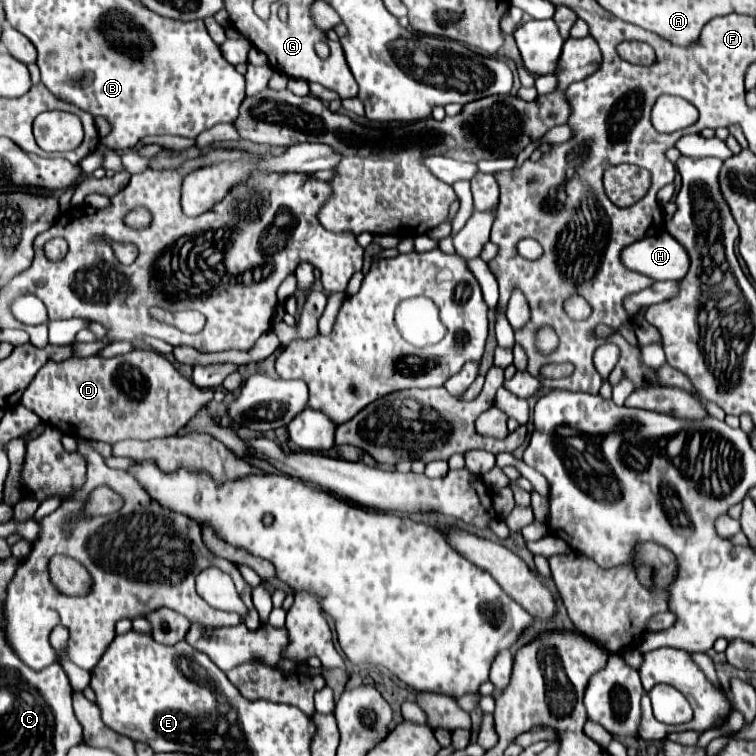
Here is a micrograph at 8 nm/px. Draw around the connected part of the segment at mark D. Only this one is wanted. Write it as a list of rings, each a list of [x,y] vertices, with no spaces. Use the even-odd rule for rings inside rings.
[[[134,348],[126,354],[118,354],[112,358],[90,356],[90,358],[68,358],[62,362],[46,362],[36,378],[30,382],[20,402],[36,412],[42,422],[56,426],[60,432],[68,432],[68,436],[84,438],[84,440],[100,440],[108,444],[116,444],[120,440],[150,440],[150,438],[166,438],[174,436],[180,428],[184,428],[190,418],[210,402],[212,392],[194,388],[190,380],[178,374],[178,370],[168,362],[168,358],[156,350]]]

